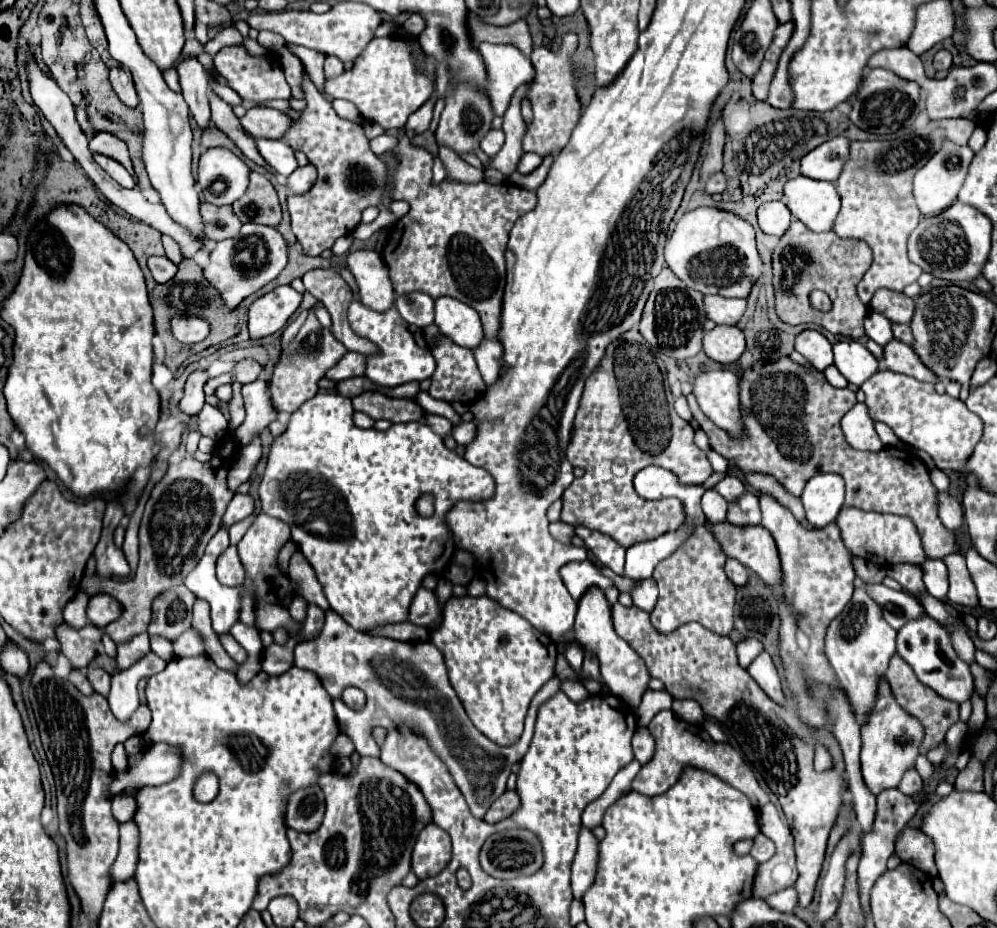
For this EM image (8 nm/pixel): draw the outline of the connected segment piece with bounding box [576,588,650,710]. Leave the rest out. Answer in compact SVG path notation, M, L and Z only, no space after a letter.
M590 588L578 602L578 614L576 614L576 642L592 654L598 654L600 658L600 676L604 686L610 690L610 694L628 700L630 698L630 706L636 710L642 694L648 688L648 680L650 674L646 670L644 660L630 648L628 642L624 642L612 626L612 618L610 618L610 604L604 596L604 592L600 588Z

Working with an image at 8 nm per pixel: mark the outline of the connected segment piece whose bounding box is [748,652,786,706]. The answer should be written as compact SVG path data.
M762 652L748 668L750 676L758 682L758 686L780 706L786 706L786 698L782 694L782 684L780 684L780 676L776 672L776 666L772 662L772 658Z

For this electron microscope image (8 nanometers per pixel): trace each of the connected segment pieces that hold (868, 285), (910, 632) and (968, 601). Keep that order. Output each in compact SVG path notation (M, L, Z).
M936 120L928 122L924 128L916 128L900 140L870 140L850 144L850 158L836 180L842 208L832 230L842 238L862 238L874 252L874 262L858 284L858 296L864 304L870 304L870 298L878 288L904 290L922 274L922 270L906 256L908 236L920 222L918 206L912 196L912 178L928 162L928 158L938 152L942 138L950 138L952 142L964 146L968 144L974 128L976 122L972 120Z
M926 616L922 620L918 620L918 622L908 622L898 632L896 652L912 666L916 678L924 686L930 686L944 700L962 704L972 696L974 676L972 676L968 664L962 662L958 658L958 654L954 654L954 648L950 646L950 638L946 638L946 630L942 630L942 626L934 618Z
M950 554L944 558L950 578L948 602L964 608L976 608L978 598L974 594L974 582L970 582L970 574L966 570L966 560L962 554Z

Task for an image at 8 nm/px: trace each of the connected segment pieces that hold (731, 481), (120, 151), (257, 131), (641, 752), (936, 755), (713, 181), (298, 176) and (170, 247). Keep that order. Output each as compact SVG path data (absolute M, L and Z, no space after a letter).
M726 476L726 478L722 478L722 480L714 486L714 490L716 490L720 496L724 496L728 502L732 502L734 498L738 498L738 496L744 494L744 484L742 484L738 478L734 478L734 476Z
M94 134L92 140L90 140L90 150L94 154L104 154L104 156L120 162L132 174L132 178L138 182L138 178L136 178L136 174L132 170L132 162L130 162L130 156L128 156L128 148L126 148L126 144L122 140L114 138L112 134Z
M250 108L240 118L240 124L254 138L280 140L282 134L290 126L290 118L284 112L280 112L280 110L272 110L272 108Z
M640 726L640 728L636 730L634 740L632 740L632 748L634 748L636 760L638 760L642 766L652 760L652 756L654 756L654 738L652 738L652 734L648 732L648 728Z
M942 742L940 746L936 746L936 748L932 748L930 750L930 754L926 754L926 758L934 764L934 766L940 766L942 764L942 760L946 758L946 752L944 750L948 750L948 746L946 746L946 742Z
M716 172L716 174L712 174L710 178L708 178L708 182L704 184L704 192L706 194L722 194L726 190L726 178L724 178L724 174L722 172Z
M308 164L304 168L294 170L294 174L288 176L286 186L288 186L290 194L300 196L300 194L306 194L314 186L314 182L316 182L316 170L314 170L312 164Z
M162 236L162 244L166 250L166 258L170 258L174 264L180 264L182 254L178 254L178 244L170 236Z

